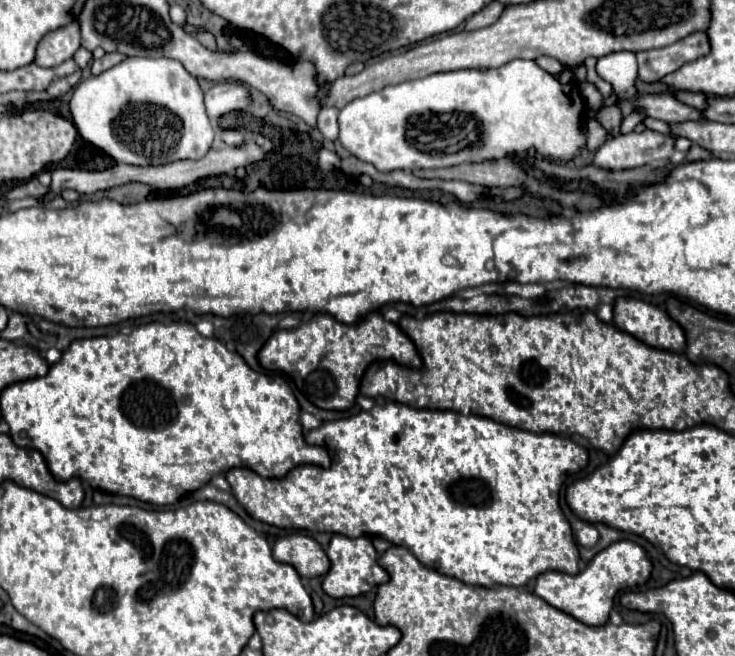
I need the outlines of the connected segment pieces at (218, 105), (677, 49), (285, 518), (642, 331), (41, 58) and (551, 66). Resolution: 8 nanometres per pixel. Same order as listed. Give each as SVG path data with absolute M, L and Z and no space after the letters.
M222 81L204 93L204 101L206 101L208 117L216 121L230 111L240 111L250 107L252 97L250 97L250 89L244 83Z
M696 31L694 35L686 35L678 43L668 47L638 51L638 77L644 83L658 83L664 75L678 71L682 65L696 61L710 53L710 43L704 31Z
M386 403L386 405L374 405L370 411L360 411L356 415L350 415L346 419L326 421L318 429L312 429L306 433L308 443L316 443L326 447L332 463L328 469L318 465L298 465L292 471L288 471L282 479L264 479L258 473L250 469L230 469L224 473L226 481L230 483L230 491L236 497L236 501L246 509L246 513L252 519L264 521L268 525L284 527L284 529L306 529L306 531L328 531L328 533L340 533L346 537L362 537L362 535L376 535L382 539L388 539L394 545L406 547L414 553L414 557L444 575L456 577L468 585L480 585L480 587L494 587L494 585L510 585L510 587L524 587L530 579L538 577L542 571L562 571L576 575L578 573L578 545L574 539L574 533L570 529L570 523L566 521L558 497L560 487L566 479L566 471L580 471L588 463L588 453L574 443L568 437L560 437L554 433L530 433L516 427L508 427L504 423L496 423L488 417L478 415L462 415L456 411L432 411L432 409L412 409L404 403Z
M618 297L614 301L614 319L612 323L636 339L644 341L650 347L684 353L686 337L680 325L670 319L662 309L634 299L634 297Z
M74 21L66 27L60 27L58 31L50 31L40 41L34 63L44 69L58 67L60 63L72 59L74 53L78 51L78 47L80 47L80 27Z
M541 56L536 59L538 67L542 67L544 71L548 71L550 75L558 75L562 71L562 65L556 59L548 56Z

